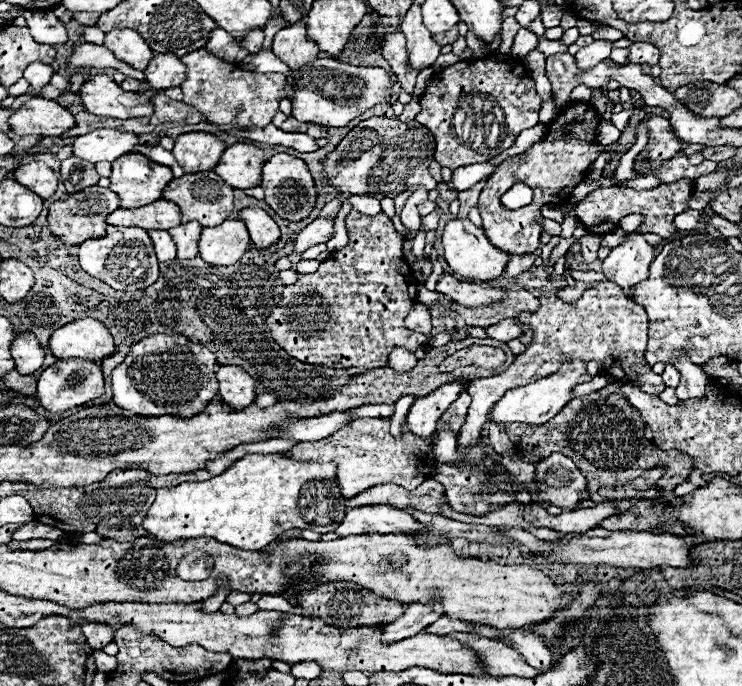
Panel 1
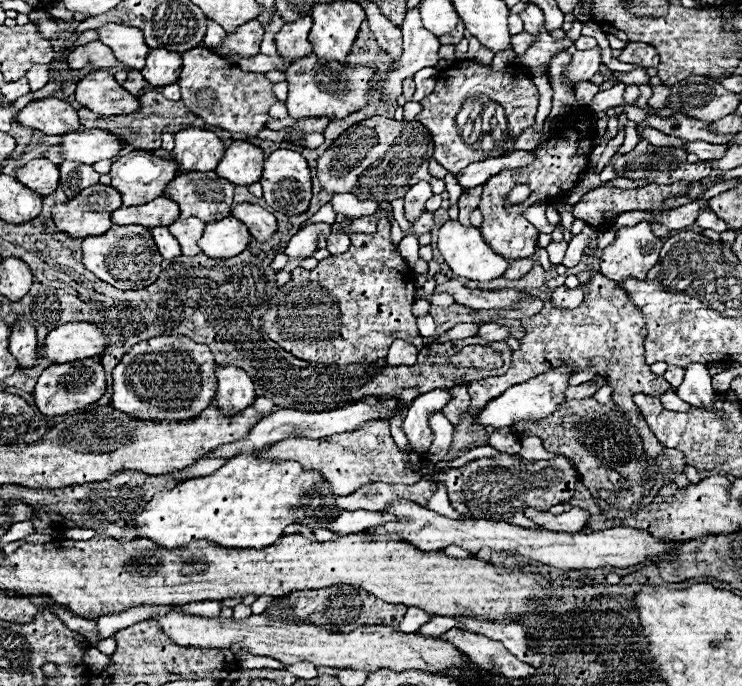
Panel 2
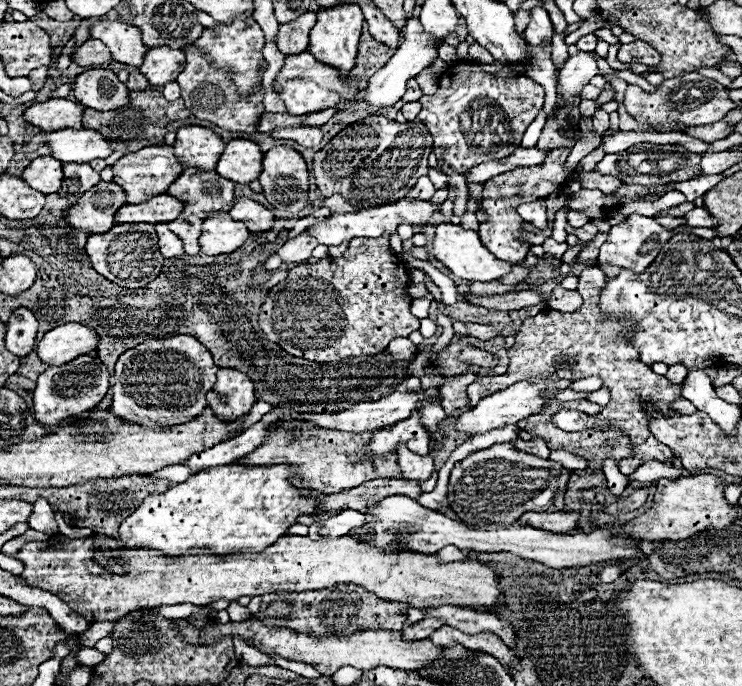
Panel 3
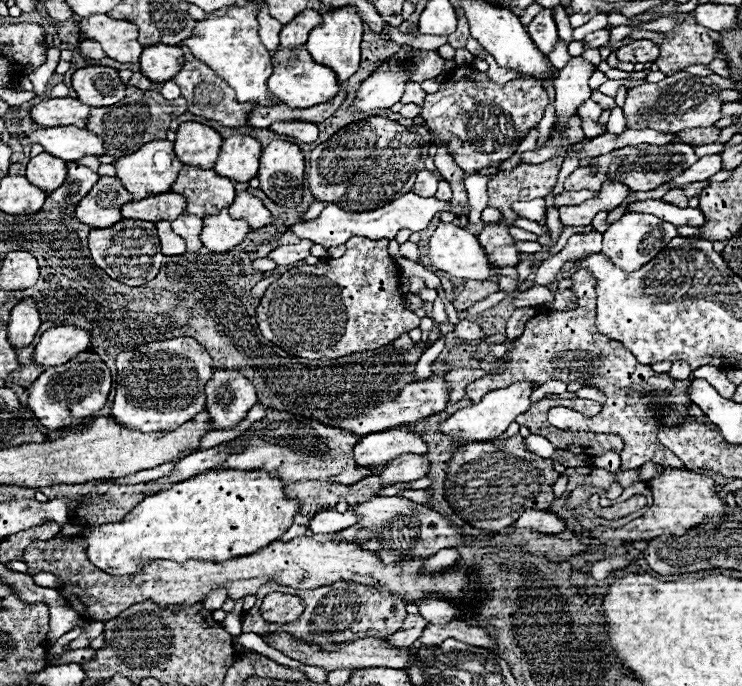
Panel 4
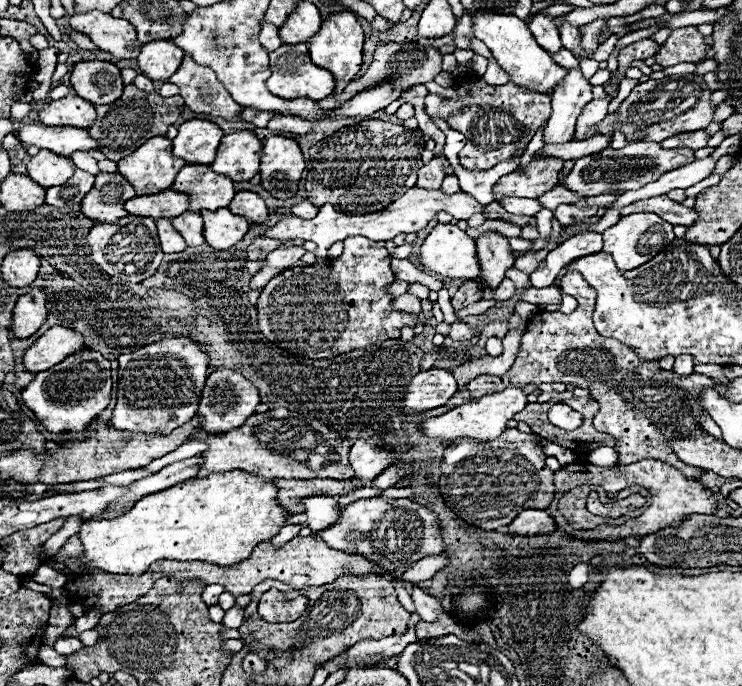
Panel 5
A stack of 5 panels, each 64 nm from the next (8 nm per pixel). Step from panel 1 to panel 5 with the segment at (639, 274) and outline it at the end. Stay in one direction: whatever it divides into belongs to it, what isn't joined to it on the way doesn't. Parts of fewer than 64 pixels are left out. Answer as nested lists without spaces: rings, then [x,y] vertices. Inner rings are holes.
[[[634,212],[634,214],[622,216],[616,226],[610,226],[602,232],[604,252],[608,252],[614,258],[620,270],[634,270],[636,266],[642,266],[650,258],[654,258],[654,254],[662,252],[676,238],[672,228],[674,228],[672,224],[664,222],[658,214],[652,214],[652,212]]]

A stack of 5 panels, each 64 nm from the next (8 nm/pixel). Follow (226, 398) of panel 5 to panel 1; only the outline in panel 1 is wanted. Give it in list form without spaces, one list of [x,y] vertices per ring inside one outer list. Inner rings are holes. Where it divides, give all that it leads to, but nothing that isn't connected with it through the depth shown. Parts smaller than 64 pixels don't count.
[[[218,366],[216,378],[220,382],[222,402],[230,408],[246,408],[254,402],[254,378],[238,366]]]

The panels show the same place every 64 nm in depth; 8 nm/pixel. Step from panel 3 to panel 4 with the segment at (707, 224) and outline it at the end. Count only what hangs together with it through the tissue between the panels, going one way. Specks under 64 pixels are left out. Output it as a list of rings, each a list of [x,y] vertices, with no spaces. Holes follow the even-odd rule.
[[[662,200],[634,202],[634,204],[630,204],[628,212],[648,212],[674,226],[704,226],[704,222],[706,222],[700,208],[678,208],[678,206],[666,204]]]

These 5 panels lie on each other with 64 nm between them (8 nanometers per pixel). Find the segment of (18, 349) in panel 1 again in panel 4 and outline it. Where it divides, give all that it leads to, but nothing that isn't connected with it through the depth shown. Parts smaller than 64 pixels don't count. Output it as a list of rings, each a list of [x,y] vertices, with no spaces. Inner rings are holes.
[[[24,300],[12,308],[8,322],[8,342],[12,348],[26,348],[32,344],[40,326],[40,314],[34,300]]]

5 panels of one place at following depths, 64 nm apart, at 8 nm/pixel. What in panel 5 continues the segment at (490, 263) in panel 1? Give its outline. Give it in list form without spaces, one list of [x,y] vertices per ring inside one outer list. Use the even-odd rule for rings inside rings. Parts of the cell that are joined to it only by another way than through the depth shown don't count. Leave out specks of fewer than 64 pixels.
[[[438,224],[424,244],[420,246],[420,264],[428,268],[430,272],[436,272],[444,278],[460,278],[460,280],[478,280],[482,276],[482,268],[478,262],[478,252],[476,252],[476,240],[470,238],[464,230],[460,230],[456,224]],[[510,268],[506,272],[506,278],[510,278],[516,284],[516,288],[526,288],[526,284],[528,284],[528,274],[526,272],[520,272],[516,268]]]

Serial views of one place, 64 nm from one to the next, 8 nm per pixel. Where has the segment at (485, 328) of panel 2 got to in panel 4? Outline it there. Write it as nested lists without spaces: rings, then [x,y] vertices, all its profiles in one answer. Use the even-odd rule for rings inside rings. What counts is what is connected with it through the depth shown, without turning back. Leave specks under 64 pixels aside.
[[[460,320],[460,324],[454,328],[454,334],[458,336],[458,338],[462,338],[462,340],[466,340],[466,342],[470,342],[470,340],[482,340],[482,338],[486,338],[488,334],[484,334],[484,330],[478,326],[478,324],[474,324],[474,322],[468,322],[468,320]]]

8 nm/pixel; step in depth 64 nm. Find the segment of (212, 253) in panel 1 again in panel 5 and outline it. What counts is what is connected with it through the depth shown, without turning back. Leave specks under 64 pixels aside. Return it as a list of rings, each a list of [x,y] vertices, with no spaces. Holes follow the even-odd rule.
[[[222,208],[218,212],[202,212],[202,216],[204,216],[204,240],[214,250],[232,248],[246,236],[250,228],[250,222],[246,218],[230,214],[228,208]]]

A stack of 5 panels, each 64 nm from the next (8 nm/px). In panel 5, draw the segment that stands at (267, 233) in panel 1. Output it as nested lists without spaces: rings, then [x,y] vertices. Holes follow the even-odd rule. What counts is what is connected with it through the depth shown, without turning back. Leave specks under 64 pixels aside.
[[[248,190],[236,192],[236,196],[234,196],[234,200],[230,202],[228,208],[230,208],[232,214],[244,216],[254,224],[264,224],[268,220],[268,214],[270,214],[264,200],[258,194],[248,192]]]

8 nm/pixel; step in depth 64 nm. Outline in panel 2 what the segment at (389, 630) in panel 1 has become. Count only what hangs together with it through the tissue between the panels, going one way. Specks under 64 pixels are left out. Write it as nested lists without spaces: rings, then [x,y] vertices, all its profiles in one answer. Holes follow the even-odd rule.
[[[410,606],[408,612],[406,612],[406,616],[404,616],[402,622],[398,624],[398,628],[394,628],[394,630],[396,630],[398,634],[414,634],[414,632],[418,632],[426,622],[430,622],[432,618],[434,618],[432,614],[420,610],[420,608],[416,608],[416,606]]]

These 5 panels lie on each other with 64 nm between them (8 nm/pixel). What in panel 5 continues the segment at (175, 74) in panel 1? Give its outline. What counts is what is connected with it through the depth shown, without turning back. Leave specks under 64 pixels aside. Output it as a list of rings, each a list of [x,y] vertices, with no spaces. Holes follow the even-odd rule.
[[[154,40],[142,46],[138,56],[138,66],[142,74],[146,74],[150,80],[162,80],[166,82],[180,66],[184,52],[166,40]]]

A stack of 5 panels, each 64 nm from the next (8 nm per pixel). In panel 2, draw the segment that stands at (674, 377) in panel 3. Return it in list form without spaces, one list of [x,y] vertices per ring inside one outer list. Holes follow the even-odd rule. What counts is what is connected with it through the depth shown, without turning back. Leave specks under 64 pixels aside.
[[[668,366],[668,370],[664,372],[664,378],[672,388],[678,388],[684,378],[684,370],[680,366]]]

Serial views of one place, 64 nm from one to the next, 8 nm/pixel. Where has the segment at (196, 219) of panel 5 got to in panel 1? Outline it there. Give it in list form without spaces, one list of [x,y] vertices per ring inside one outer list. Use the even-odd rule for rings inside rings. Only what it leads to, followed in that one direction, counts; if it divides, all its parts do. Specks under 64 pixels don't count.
[[[188,222],[188,224],[180,224],[170,232],[176,248],[178,248],[178,258],[186,260],[186,258],[196,258],[198,256],[198,238],[200,238],[200,230],[202,226],[198,222]]]

